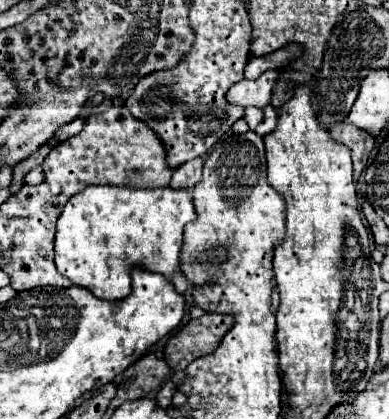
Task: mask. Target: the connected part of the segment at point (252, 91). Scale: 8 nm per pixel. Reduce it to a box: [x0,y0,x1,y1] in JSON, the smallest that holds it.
[227,70,281,108]

